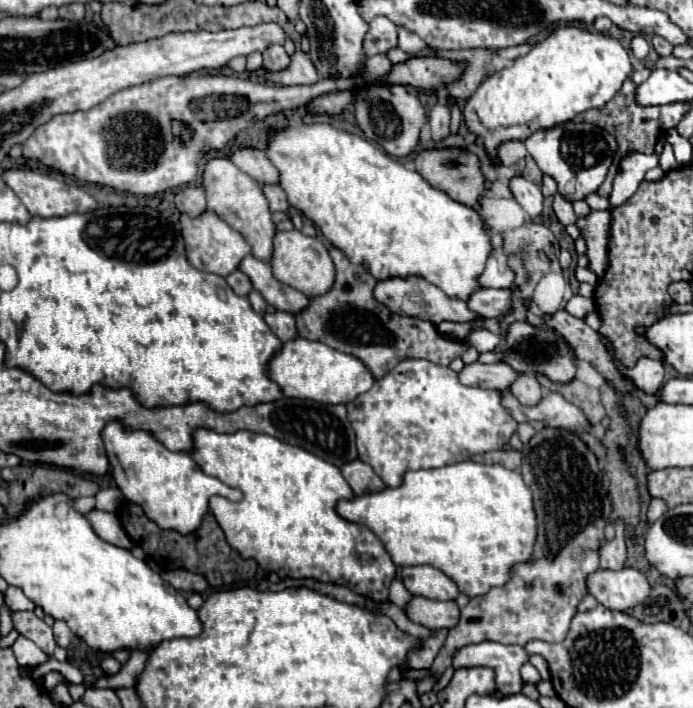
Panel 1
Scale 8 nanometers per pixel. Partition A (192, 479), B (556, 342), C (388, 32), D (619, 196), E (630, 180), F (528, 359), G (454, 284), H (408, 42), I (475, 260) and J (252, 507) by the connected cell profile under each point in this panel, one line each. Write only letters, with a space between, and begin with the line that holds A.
A
B F
C
D E
G I
H
J

